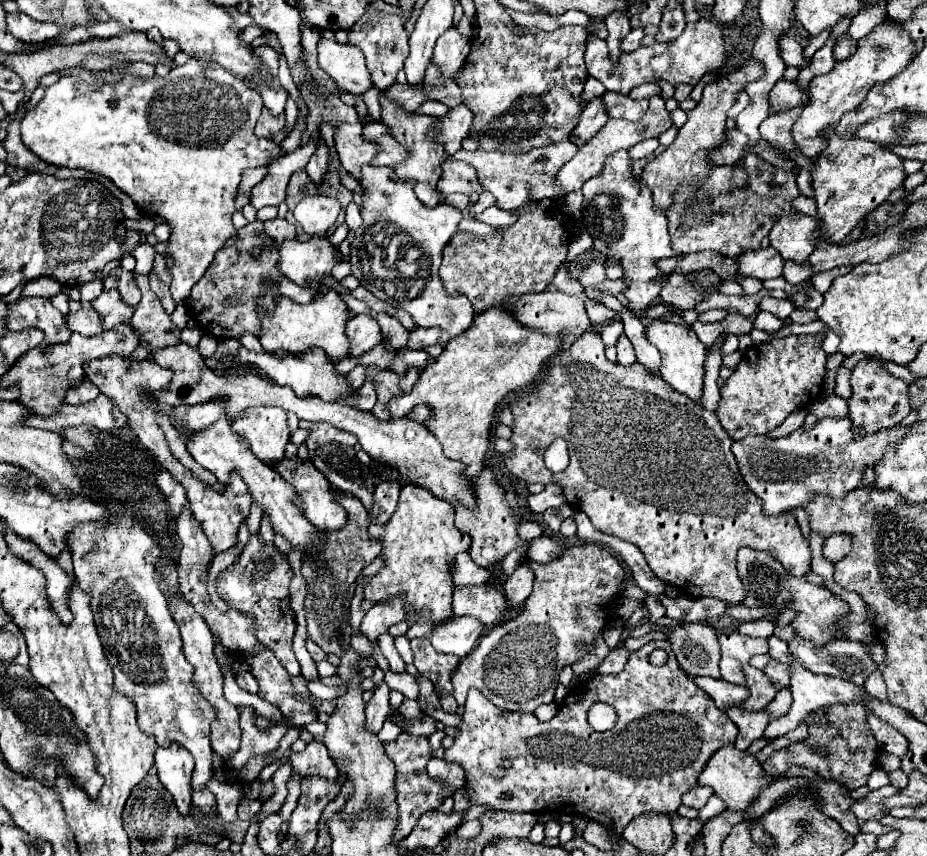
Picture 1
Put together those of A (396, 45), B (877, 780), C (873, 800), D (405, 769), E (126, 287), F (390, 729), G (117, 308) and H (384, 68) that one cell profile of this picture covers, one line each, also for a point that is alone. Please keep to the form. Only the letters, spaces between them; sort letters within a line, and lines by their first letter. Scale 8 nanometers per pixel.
A H
B
C
D
E
F
G

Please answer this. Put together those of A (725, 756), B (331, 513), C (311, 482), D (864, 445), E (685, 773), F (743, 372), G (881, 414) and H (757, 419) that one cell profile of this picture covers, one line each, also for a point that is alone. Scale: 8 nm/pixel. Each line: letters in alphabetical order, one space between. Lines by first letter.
A
B C
D
E
F H
G

